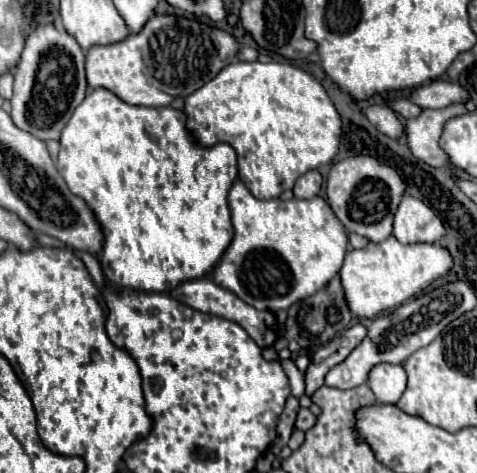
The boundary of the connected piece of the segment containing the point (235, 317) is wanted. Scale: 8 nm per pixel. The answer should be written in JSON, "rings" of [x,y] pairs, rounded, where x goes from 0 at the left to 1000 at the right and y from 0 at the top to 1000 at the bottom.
{"rings":[[[436,584],[386,596],[382,605],[373,605],[373,613],[361,613],[356,626],[373,630],[377,638],[390,638],[407,655],[419,655],[419,660],[432,660],[432,664],[453,664],[461,672],[474,672],[474,677],[486,677],[486,681],[503,685],[524,706],[524,715],[532,715],[532,723],[545,736],[566,736],[583,715],[583,681],[579,681],[579,668],[566,655],[537,655],[532,647],[503,634],[491,617],[453,605]]]}

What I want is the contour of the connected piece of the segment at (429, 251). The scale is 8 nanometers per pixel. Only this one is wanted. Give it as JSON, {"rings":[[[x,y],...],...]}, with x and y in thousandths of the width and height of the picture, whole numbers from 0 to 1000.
{"rings":[[[813,499],[805,512],[776,512],[759,529],[730,533],[713,584],[738,664],[755,672],[784,672],[797,660],[847,643],[855,630],[872,626],[906,596],[935,584],[948,571],[948,562],[952,550],[943,529],[922,520],[918,512],[839,516],[826,499]]]}

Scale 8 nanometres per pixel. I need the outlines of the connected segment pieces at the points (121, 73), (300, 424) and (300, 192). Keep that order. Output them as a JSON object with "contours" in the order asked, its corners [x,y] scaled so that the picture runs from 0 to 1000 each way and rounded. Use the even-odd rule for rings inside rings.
{"contours":[[[[323,34],[298,68],[243,93],[193,97],[180,110],[184,190],[222,186],[281,224],[352,224],[369,203],[390,207],[440,173],[457,148],[495,127],[495,110],[495,85],[465,63],[377,34]]],[[[629,863],[629,871],[625,871],[625,888],[621,888],[621,905],[629,905],[629,909],[650,909],[654,901],[662,896],[662,879],[646,867],[646,863]]],[[[646,359],[616,389],[616,414],[621,419],[658,419],[671,406],[671,393],[675,393],[671,364],[667,359]]]]}

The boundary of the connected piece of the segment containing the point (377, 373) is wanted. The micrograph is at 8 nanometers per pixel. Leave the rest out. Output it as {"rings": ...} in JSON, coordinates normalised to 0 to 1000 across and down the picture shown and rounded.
{"rings":[[[792,770],[776,782],[771,816],[784,829],[792,854],[830,854],[851,825],[851,782],[843,770]]]}

